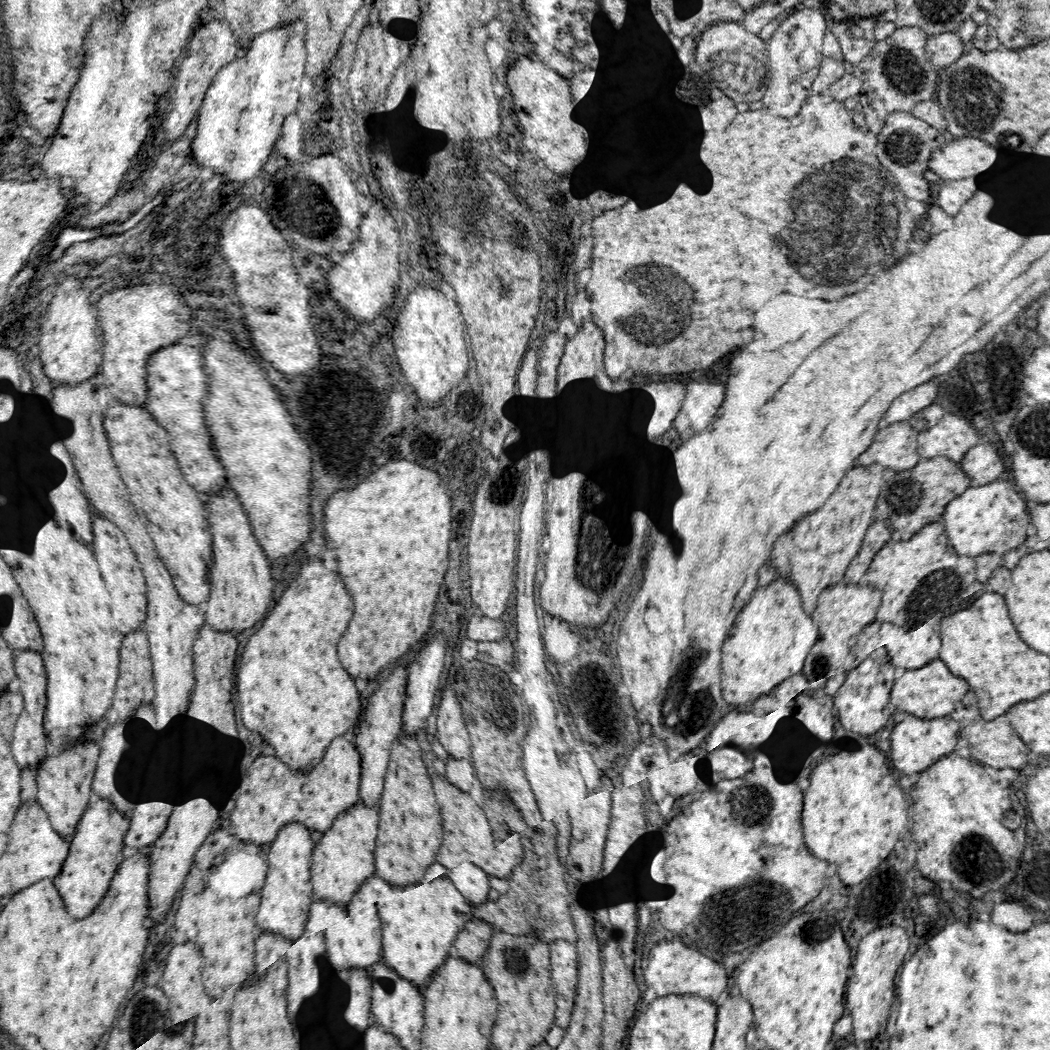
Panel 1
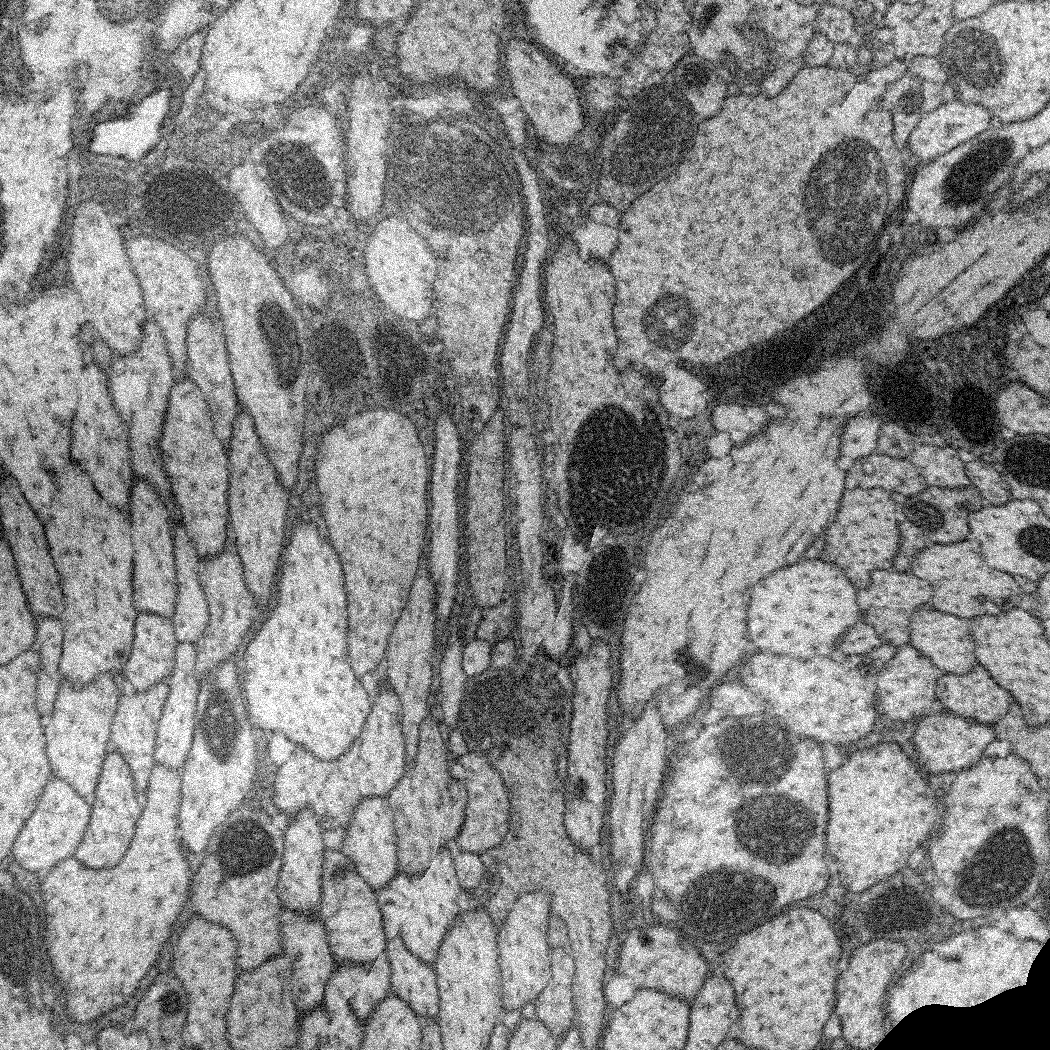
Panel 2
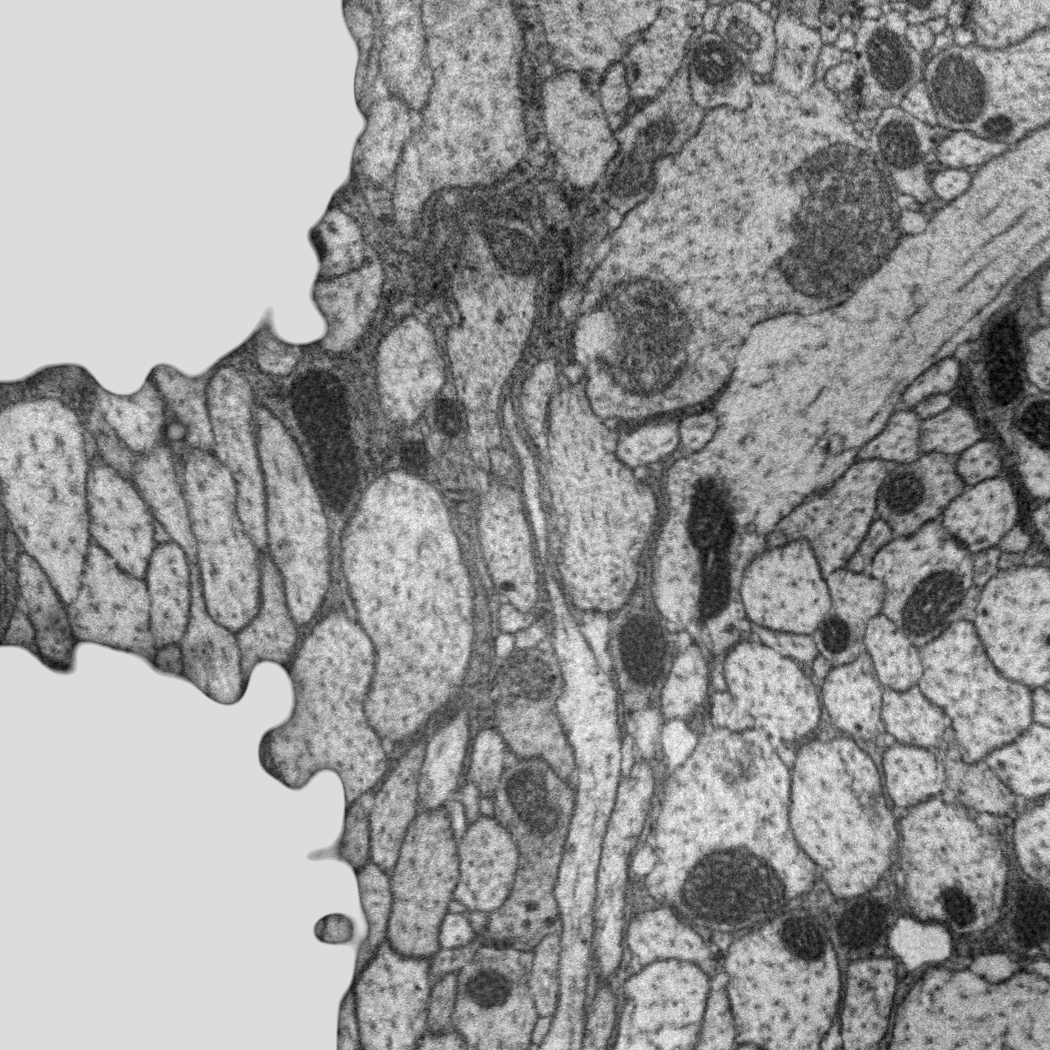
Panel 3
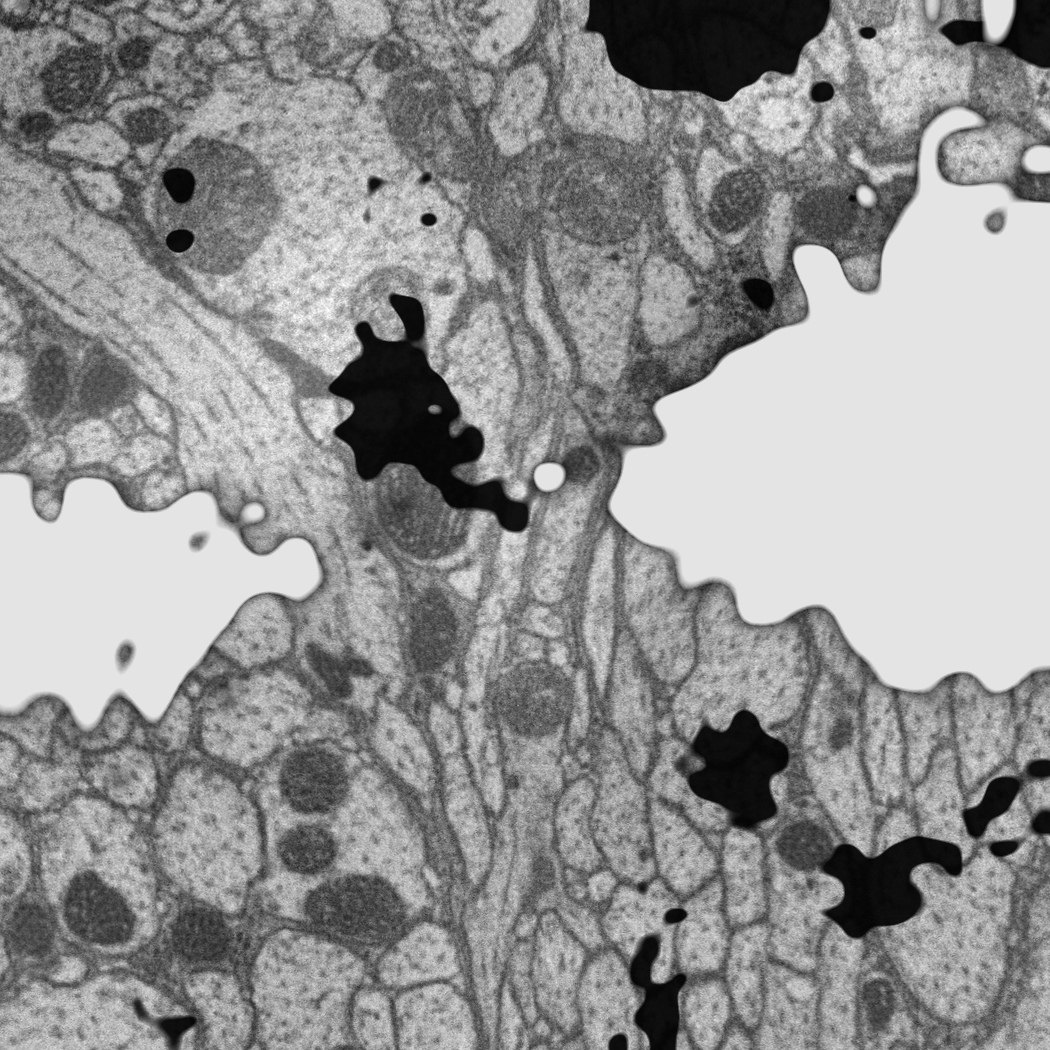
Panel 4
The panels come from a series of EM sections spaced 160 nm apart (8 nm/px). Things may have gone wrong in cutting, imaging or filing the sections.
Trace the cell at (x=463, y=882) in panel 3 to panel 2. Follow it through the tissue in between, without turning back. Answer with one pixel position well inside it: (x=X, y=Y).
(x=486, y=820)

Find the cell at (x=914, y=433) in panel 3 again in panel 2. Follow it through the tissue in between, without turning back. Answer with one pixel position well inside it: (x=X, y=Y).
(x=900, y=477)

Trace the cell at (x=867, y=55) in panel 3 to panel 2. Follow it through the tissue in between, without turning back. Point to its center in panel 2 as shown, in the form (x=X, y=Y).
(x=926, y=35)

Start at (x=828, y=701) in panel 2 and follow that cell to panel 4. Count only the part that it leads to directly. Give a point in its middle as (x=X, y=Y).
(x=242, y=722)

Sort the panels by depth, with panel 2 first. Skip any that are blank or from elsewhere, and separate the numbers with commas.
2, 4, 1, 3

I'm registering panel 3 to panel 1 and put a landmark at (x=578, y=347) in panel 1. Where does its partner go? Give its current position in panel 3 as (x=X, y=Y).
(x=565, y=372)

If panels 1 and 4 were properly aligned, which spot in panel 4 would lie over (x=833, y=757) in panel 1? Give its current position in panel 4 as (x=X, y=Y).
(x=215, y=760)

